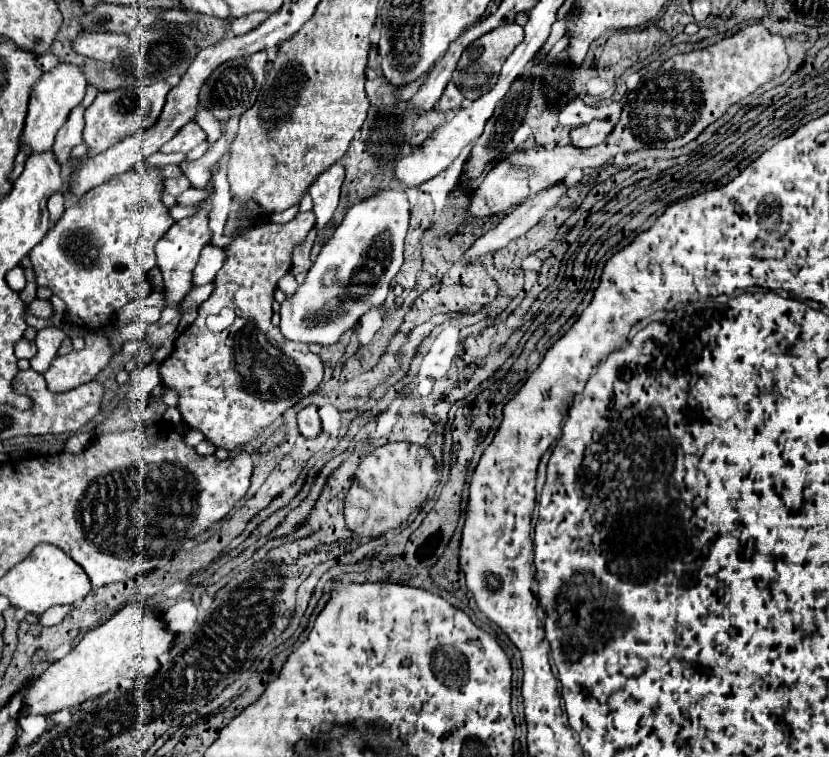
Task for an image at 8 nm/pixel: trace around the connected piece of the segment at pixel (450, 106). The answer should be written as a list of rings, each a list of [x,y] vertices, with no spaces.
[[[452,82],[446,86],[446,90],[444,90],[444,94],[442,94],[442,98],[438,100],[438,104],[436,104],[436,110],[440,110],[440,112],[450,112],[450,110],[458,110],[460,106],[462,106],[462,100],[464,100],[464,96],[458,92],[458,88],[456,86],[452,86]]]

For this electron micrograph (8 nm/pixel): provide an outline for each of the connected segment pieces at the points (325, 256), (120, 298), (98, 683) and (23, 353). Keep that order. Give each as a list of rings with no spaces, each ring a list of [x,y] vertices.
[[[376,194],[352,206],[346,212],[344,220],[334,228],[332,236],[324,242],[314,266],[308,270],[304,284],[298,286],[298,290],[280,304],[282,334],[292,342],[330,346],[336,344],[346,330],[354,328],[368,310],[380,308],[386,300],[392,278],[396,276],[396,272],[404,262],[402,250],[404,250],[408,222],[410,222],[410,206],[404,194],[392,194],[392,198],[386,194]]]
[[[136,170],[118,174],[116,178],[92,188],[78,202],[70,204],[64,210],[62,218],[42,238],[42,242],[32,248],[28,258],[36,276],[36,286],[50,288],[52,294],[64,300],[68,322],[94,332],[108,326],[114,314],[124,304],[146,298],[152,292],[148,272],[156,266],[154,246],[162,238],[162,234],[168,232],[168,226],[172,226],[168,208],[160,200],[162,188],[162,178],[156,170],[150,170],[142,176]]]
[[[126,604],[110,620],[88,630],[84,634],[84,638],[70,650],[70,654],[66,654],[62,660],[50,664],[42,676],[38,676],[36,680],[30,682],[30,688],[24,692],[24,710],[26,710],[26,714],[48,716],[48,714],[54,714],[64,708],[80,706],[84,700],[96,698],[108,690],[132,688],[134,680],[138,676],[152,678],[156,674],[158,658],[172,648],[172,642],[174,642],[174,636],[168,632],[162,618],[158,618],[156,614],[148,614],[142,604]]]
[[[22,338],[18,344],[16,344],[16,358],[26,358],[26,360],[32,360],[36,356],[36,344]]]

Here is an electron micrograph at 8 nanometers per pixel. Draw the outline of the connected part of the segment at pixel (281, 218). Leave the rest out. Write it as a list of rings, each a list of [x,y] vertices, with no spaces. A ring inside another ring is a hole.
[[[292,206],[292,208],[284,210],[284,212],[270,214],[270,222],[276,222],[276,224],[286,224],[286,222],[290,222],[296,214],[298,214],[298,206]]]

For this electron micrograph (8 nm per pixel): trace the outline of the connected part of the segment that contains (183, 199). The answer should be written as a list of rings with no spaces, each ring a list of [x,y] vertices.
[[[188,188],[184,194],[180,194],[176,200],[184,206],[196,206],[198,202],[202,202],[208,196],[206,190],[198,190],[198,188]]]

